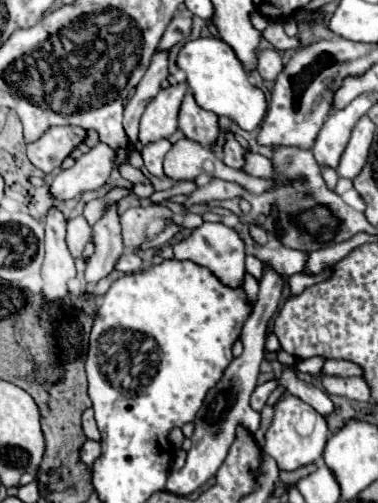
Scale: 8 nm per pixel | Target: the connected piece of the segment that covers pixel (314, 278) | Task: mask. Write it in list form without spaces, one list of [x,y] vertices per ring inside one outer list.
[[[325,269],[325,271],[319,273],[319,275],[303,275],[303,273],[293,275],[293,277],[289,279],[289,293],[291,293],[291,295],[299,295],[303,289],[311,287],[311,285],[317,283],[317,281],[327,279],[329,275],[331,275],[331,269]]]

